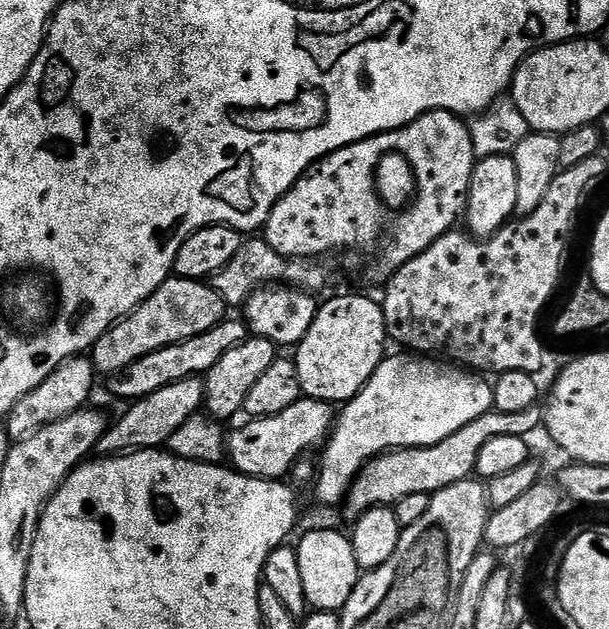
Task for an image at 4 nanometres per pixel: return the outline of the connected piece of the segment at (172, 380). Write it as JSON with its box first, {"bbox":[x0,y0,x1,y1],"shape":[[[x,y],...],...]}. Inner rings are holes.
{"bbox":[106,316,248,400],"shape":[[[233,316],[216,323],[208,332],[200,332],[200,336],[192,336],[183,342],[168,344],[156,352],[148,352],[140,356],[140,360],[132,360],[132,364],[124,364],[106,379],[106,390],[118,398],[137,400],[147,398],[152,392],[160,392],[160,388],[168,388],[168,384],[176,384],[185,378],[204,376],[224,356],[224,352],[232,352],[236,344],[240,344],[248,336],[245,321],[238,322]]]}

